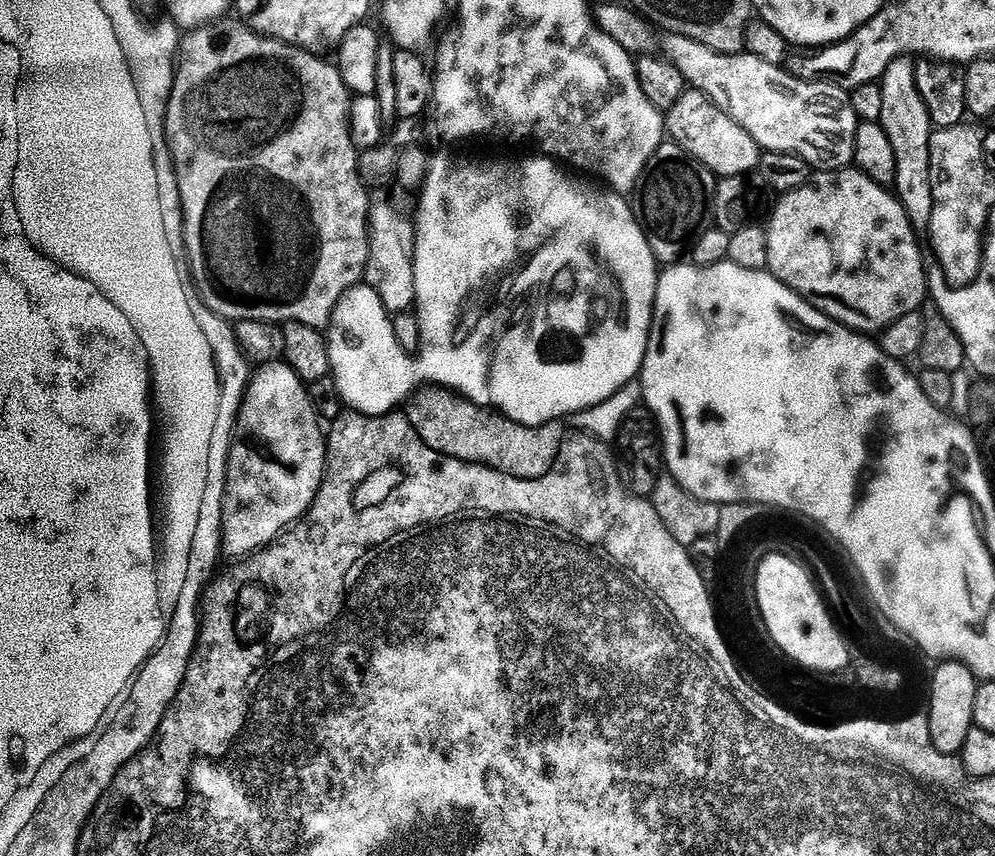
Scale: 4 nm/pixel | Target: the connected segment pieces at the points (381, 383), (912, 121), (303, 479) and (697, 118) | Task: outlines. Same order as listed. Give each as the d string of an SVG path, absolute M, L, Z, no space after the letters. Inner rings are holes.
M367 286L350 289L332 313L332 322L326 332L332 363L330 376L336 381L341 401L361 416L387 417L395 413L404 400L406 353L394 334L392 321L382 298ZM387 364L392 364L392 368Z
M897 58L886 70L882 81L882 110L878 123L886 130L890 138L890 146L894 146L894 154L898 162L898 170L894 181L895 195L898 197L901 206L906 210L908 220L917 233L924 234L929 231L932 219L932 185L928 182L928 157L921 154L920 148L927 149L932 142L932 119L926 110L926 102L920 93L918 75L912 69L908 58Z
M273 362L253 375L238 423L254 443L261 444L272 456L239 450L232 453L222 548L236 562L277 543L295 520L303 521L328 470L328 442L326 432L320 429L318 409L304 381L287 363Z
M685 91L675 106L666 114L666 132L678 147L689 152L699 167L707 168L717 177L744 176L761 167L762 149L728 115L707 100L700 92Z

